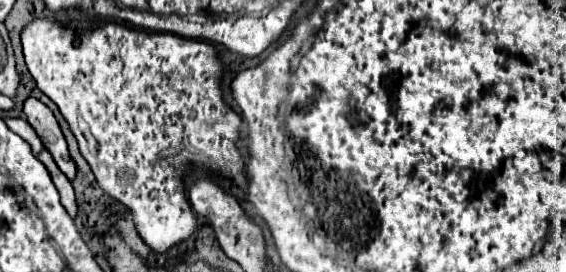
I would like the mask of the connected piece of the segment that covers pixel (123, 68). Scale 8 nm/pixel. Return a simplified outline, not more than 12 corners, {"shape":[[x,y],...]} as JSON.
{"shape":[[49,19],[21,43],[157,253],[243,169],[213,45]]}

